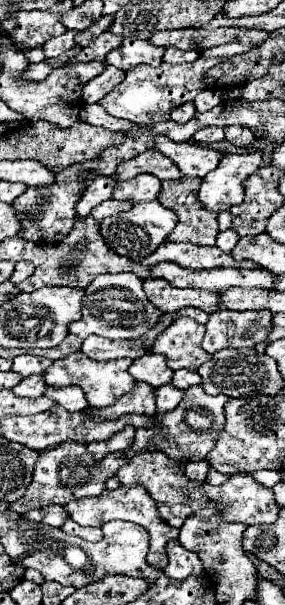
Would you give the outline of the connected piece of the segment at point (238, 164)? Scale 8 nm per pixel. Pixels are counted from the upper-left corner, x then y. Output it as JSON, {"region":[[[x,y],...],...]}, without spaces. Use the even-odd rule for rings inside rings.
{"region":[[[262,151],[252,153],[224,153],[220,163],[210,175],[202,179],[198,199],[210,211],[222,211],[244,201],[244,181],[260,167]]]}

